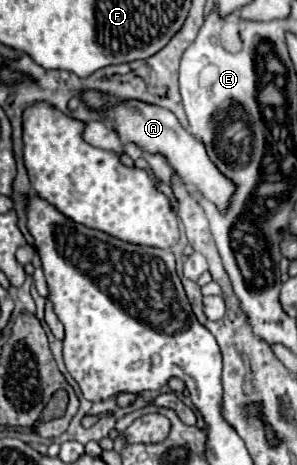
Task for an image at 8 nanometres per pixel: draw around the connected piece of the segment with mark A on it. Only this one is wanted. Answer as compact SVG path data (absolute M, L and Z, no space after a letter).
M117 104L115 108L109 108L109 118L113 120L113 128L119 132L119 138L127 142L135 142L139 148L157 152L165 156L169 166L173 166L187 184L197 186L199 192L203 192L205 198L217 204L217 208L227 208L227 200L231 200L231 192L235 192L235 186L207 160L207 152L195 136L191 136L175 118L173 112L167 112L165 108L155 108L151 104Z

